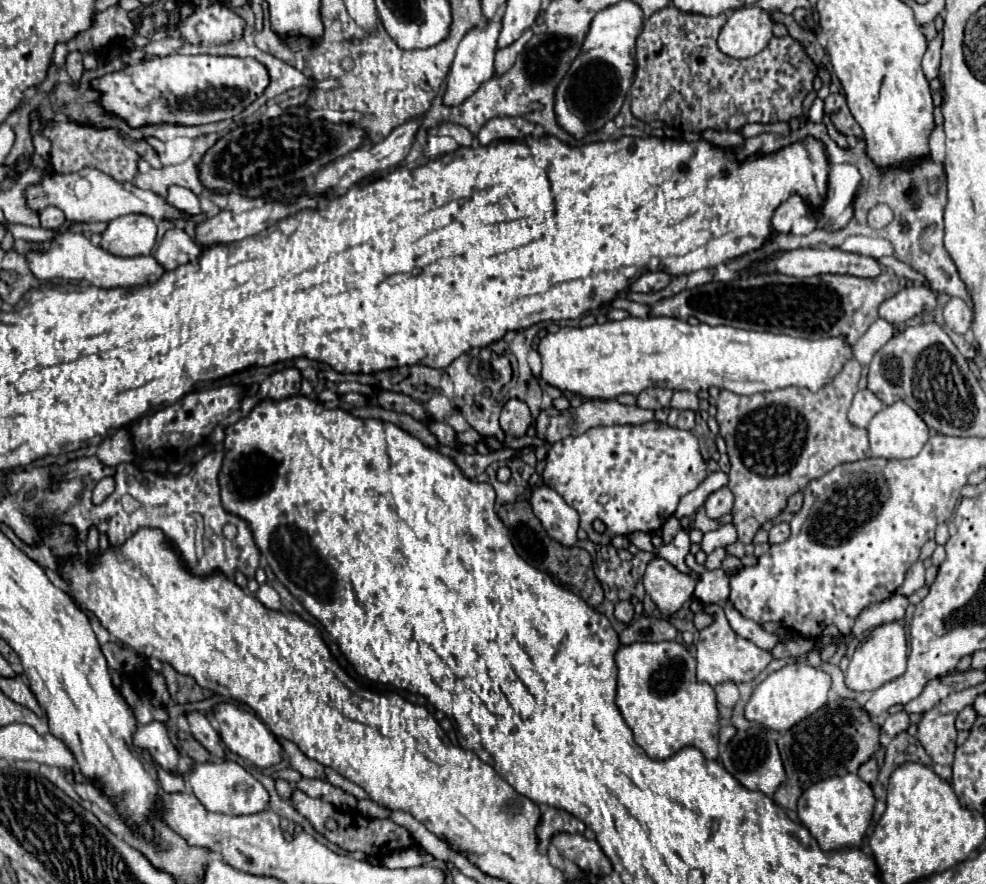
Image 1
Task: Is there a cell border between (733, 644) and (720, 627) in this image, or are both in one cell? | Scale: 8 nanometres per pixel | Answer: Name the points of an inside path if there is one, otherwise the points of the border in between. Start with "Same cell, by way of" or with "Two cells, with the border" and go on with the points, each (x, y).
Same cell, by way of (721, 639)

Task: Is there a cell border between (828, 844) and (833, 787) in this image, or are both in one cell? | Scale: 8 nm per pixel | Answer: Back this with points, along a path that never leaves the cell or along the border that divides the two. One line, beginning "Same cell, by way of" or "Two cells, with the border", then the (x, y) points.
Same cell, by way of (834, 833), (829, 819), (824, 805)

